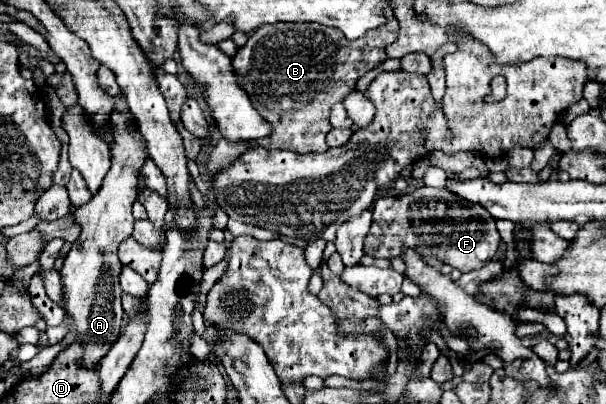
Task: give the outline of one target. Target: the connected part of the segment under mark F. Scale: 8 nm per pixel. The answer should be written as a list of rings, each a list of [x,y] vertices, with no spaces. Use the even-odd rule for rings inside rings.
[[[418,187],[402,197],[380,197],[372,213],[372,227],[364,241],[364,253],[370,257],[398,257],[400,249],[396,249],[392,241],[404,241],[404,245],[412,245],[420,255],[436,255],[454,269],[468,273],[484,267],[496,255],[500,245],[496,223],[480,205],[464,205],[462,201],[456,201],[456,195],[432,195],[432,189],[426,187]],[[444,199],[452,199],[448,201],[450,205],[444,205]],[[462,217],[478,219],[464,221]]]

